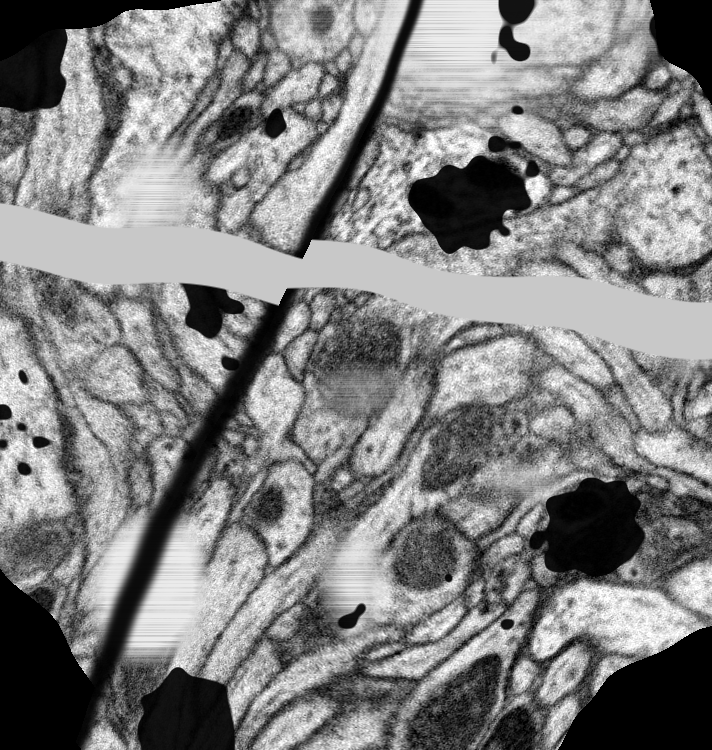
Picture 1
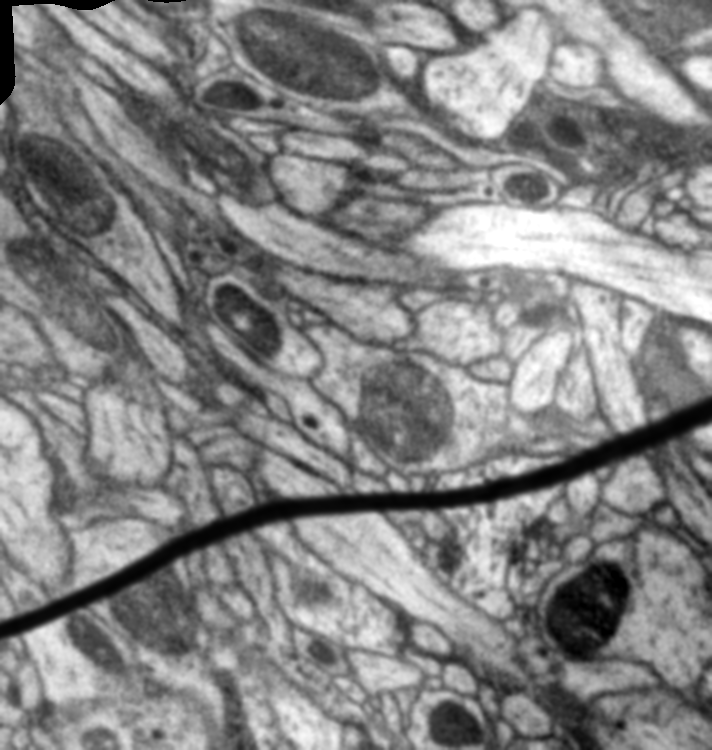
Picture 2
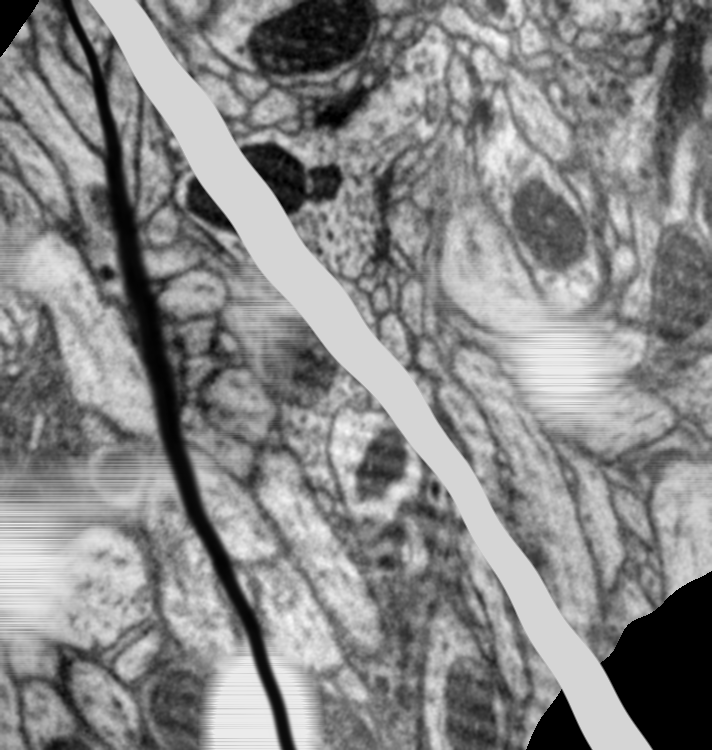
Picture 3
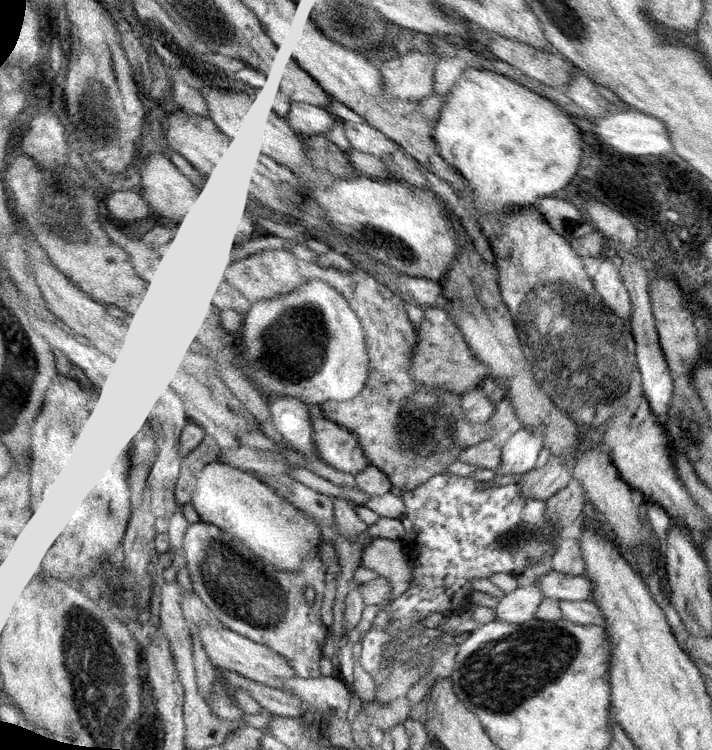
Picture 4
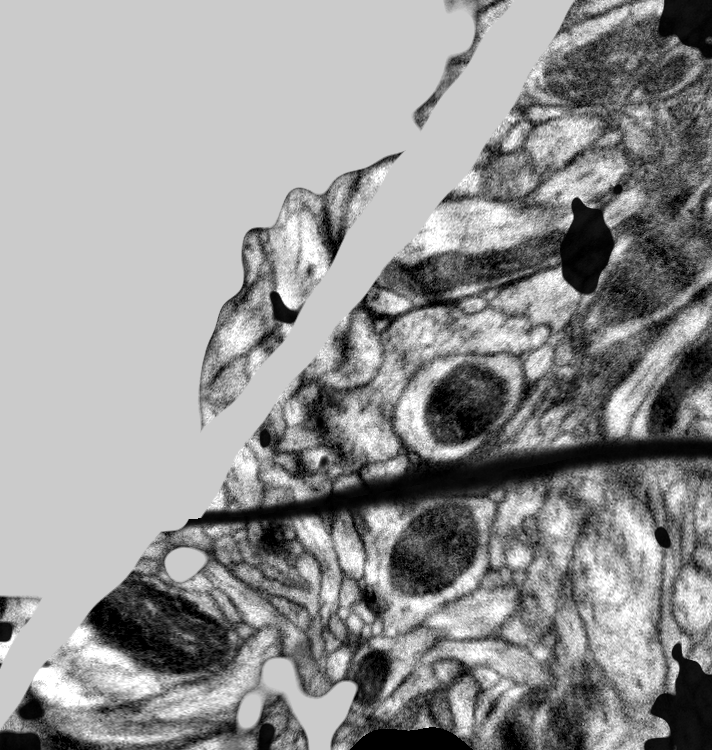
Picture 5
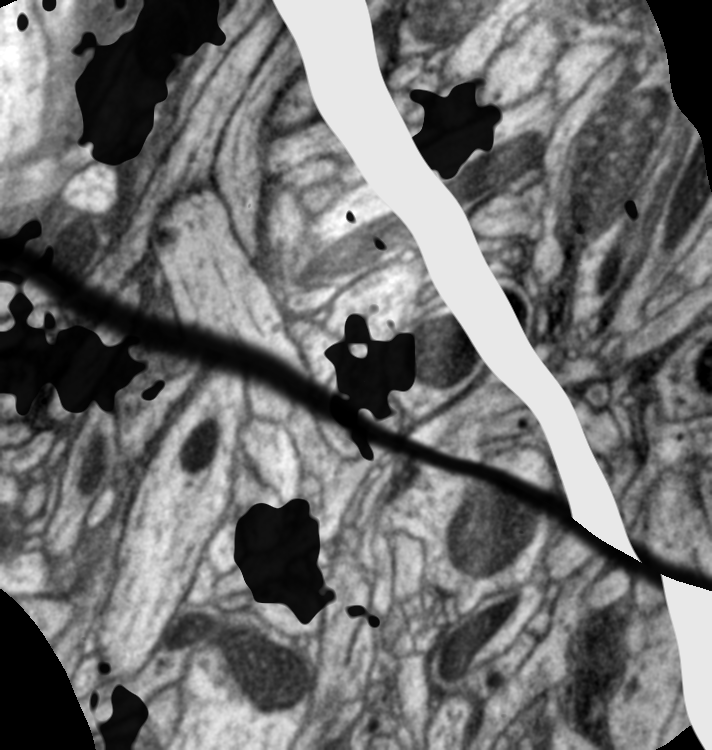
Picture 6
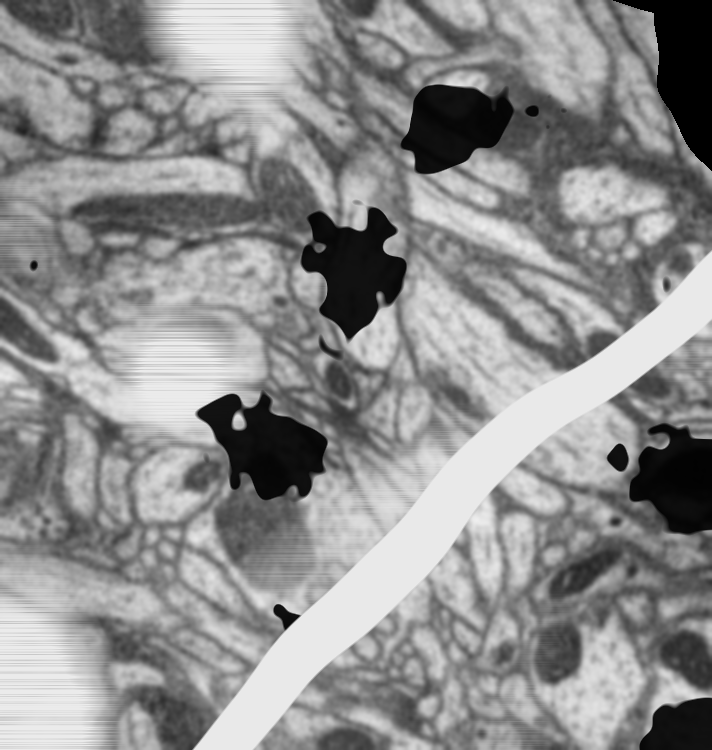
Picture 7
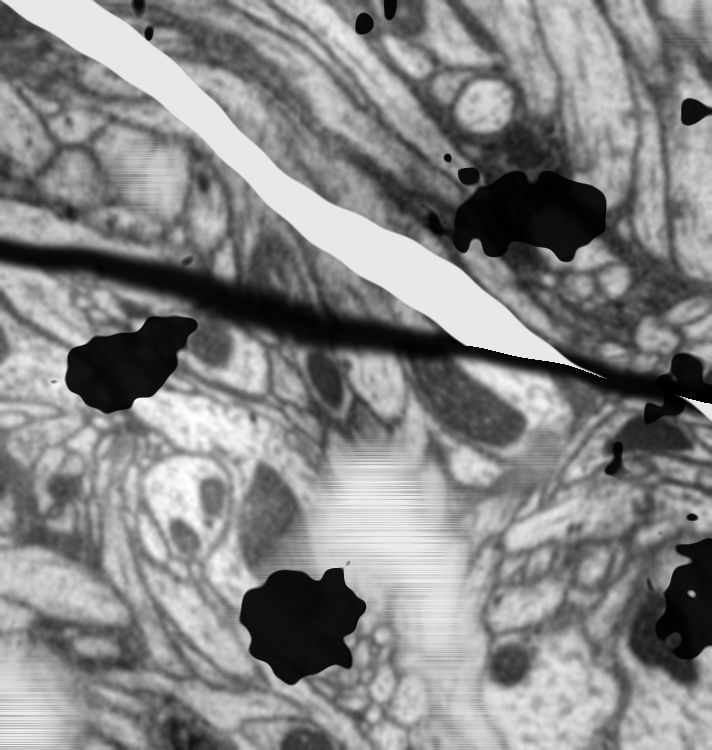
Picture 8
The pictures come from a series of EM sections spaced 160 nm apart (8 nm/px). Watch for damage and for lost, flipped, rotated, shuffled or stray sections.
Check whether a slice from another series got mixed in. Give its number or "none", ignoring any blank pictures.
none

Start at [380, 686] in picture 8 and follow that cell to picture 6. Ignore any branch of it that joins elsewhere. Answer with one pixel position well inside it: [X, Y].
[408, 550]

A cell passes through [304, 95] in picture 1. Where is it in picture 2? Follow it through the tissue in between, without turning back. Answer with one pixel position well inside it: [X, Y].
[374, 674]

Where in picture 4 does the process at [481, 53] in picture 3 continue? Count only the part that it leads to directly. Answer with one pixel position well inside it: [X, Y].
[327, 702]

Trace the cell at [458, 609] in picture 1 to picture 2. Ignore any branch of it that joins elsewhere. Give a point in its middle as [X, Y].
[316, 145]

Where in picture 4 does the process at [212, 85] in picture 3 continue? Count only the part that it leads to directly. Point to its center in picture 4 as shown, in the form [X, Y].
[572, 588]

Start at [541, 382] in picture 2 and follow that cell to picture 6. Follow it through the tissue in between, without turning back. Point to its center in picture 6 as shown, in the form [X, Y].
[273, 451]

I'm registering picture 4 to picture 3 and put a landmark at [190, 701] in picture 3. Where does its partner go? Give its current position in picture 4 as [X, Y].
[363, 40]

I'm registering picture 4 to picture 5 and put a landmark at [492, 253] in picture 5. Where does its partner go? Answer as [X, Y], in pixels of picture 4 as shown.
[292, 208]

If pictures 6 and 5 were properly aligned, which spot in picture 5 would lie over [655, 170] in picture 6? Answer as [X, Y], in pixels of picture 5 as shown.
[704, 289]

